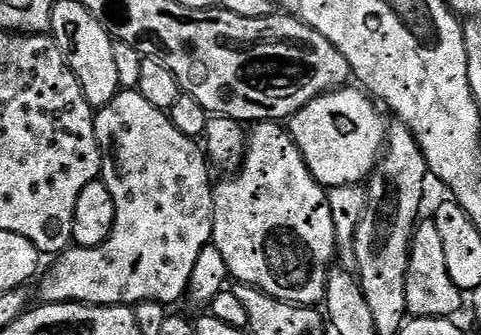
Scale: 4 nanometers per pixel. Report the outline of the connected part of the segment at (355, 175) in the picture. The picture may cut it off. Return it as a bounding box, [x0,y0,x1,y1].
[290,88,386,187]

